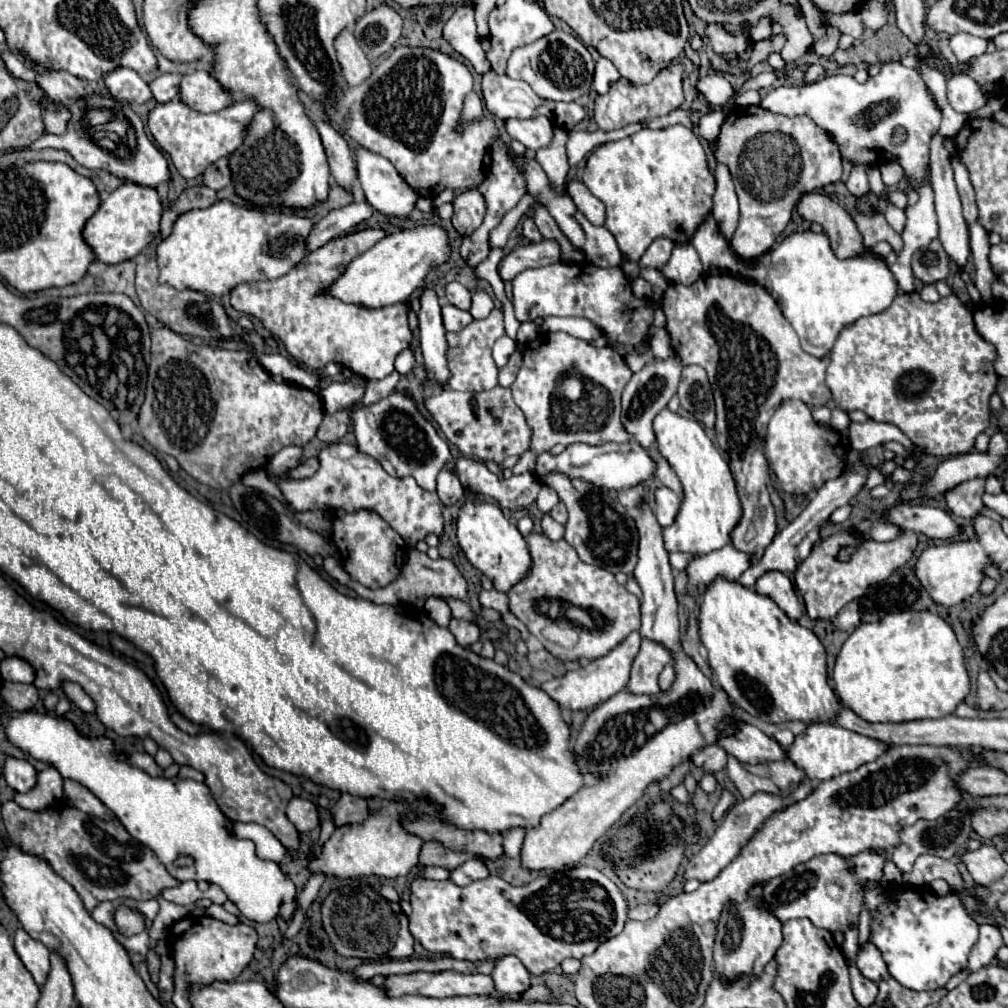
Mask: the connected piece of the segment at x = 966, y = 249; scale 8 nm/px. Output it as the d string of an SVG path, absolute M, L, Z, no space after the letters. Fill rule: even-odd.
M936 133L930 141L930 183L934 189L934 203L936 203L936 213L938 213L938 225L940 225L940 243L946 249L946 253L962 267L970 255L970 245L968 245L968 223L962 217L962 203L958 197L958 189L954 183L954 171L950 167L950 153L944 147L944 137Z

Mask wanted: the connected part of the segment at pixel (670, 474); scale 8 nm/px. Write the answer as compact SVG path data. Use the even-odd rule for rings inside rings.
M650 449L648 453L650 453L650 457L652 457L654 463L656 463L656 477L658 477L668 489L672 489L674 493L678 493L678 497L682 497L682 485L680 485L678 475L674 473L672 465L662 457L662 453L660 453L658 449Z

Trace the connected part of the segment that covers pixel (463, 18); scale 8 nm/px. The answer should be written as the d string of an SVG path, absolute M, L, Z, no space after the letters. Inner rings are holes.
M458 7L456 13L444 25L442 37L452 45L452 49L456 53L460 53L464 59L468 59L474 65L476 73L484 75L490 71L490 63L488 63L484 49L480 47L480 41L476 35L472 7Z

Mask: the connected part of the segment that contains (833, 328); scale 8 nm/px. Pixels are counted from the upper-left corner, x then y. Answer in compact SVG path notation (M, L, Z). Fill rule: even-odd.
M710 215L698 227L690 243L698 251L706 275L742 273L760 283L776 299L782 315L798 333L802 349L814 357L826 357L844 327L852 325L860 317L882 313L898 295L894 273L882 257L868 251L854 259L836 259L824 233L792 233L754 263L746 265L742 261L730 261L730 245L724 241L714 217Z

